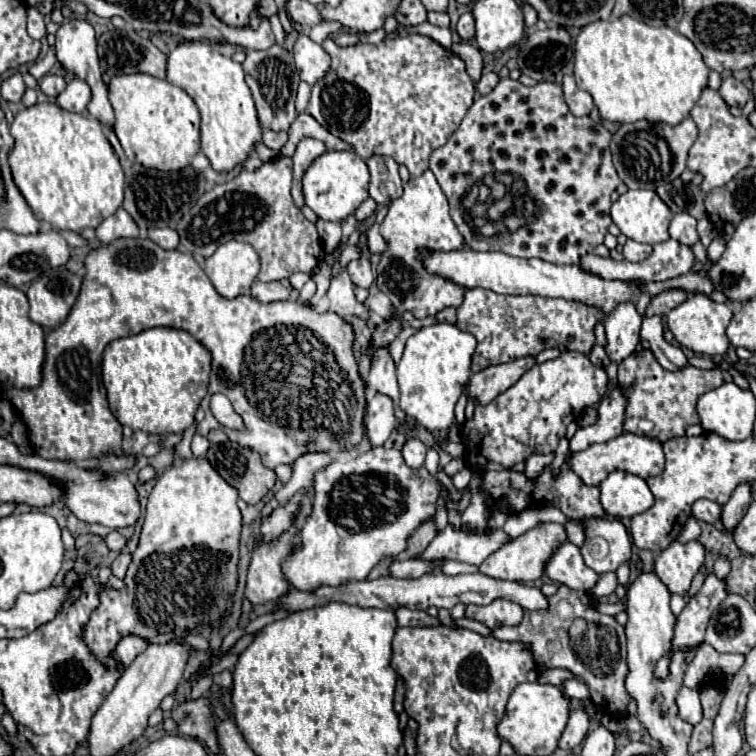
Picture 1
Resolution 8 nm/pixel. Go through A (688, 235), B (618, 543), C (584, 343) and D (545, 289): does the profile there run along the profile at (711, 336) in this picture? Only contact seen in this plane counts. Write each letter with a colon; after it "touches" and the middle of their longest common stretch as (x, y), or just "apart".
A: apart
B: apart
C: apart
D: touches (698, 292)

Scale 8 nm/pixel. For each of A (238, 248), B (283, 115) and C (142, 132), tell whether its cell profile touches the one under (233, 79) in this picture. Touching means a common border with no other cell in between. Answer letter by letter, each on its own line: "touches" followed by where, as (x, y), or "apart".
A: apart
B: touches (251, 97)
C: touches (195, 105)

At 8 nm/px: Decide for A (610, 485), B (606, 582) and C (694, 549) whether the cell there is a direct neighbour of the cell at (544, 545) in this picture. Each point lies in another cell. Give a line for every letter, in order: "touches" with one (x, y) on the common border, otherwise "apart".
A: apart
B: apart
C: apart

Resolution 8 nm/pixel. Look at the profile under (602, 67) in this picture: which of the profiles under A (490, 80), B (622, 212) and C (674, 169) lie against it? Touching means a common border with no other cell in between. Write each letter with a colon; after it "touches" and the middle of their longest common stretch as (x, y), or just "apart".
A: apart
B: apart
C: touches (656, 121)

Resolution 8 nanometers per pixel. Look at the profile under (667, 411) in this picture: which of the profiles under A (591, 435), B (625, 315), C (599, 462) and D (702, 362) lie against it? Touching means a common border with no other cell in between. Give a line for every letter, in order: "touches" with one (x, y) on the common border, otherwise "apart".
A: touches (625, 406)
B: touches (626, 357)
C: touches (644, 435)
D: touches (704, 369)

